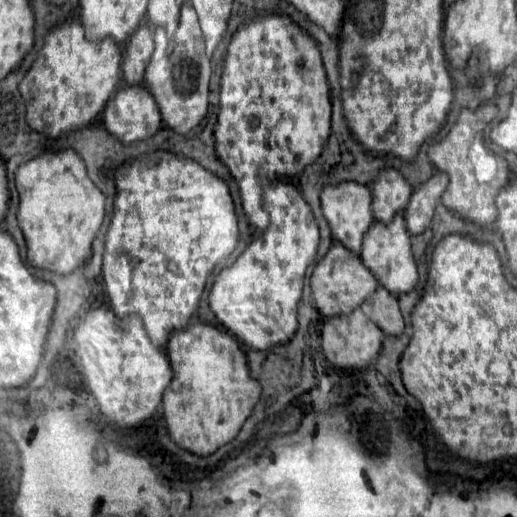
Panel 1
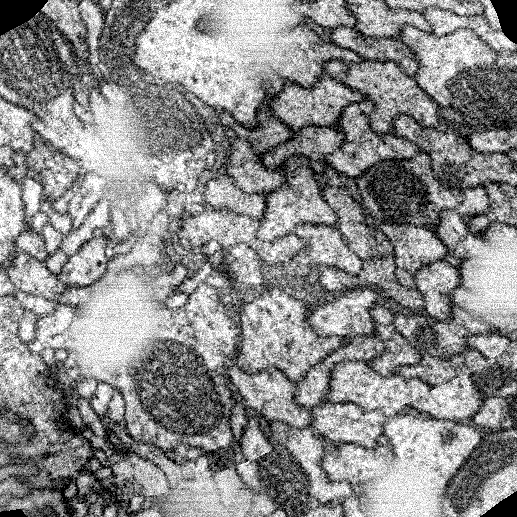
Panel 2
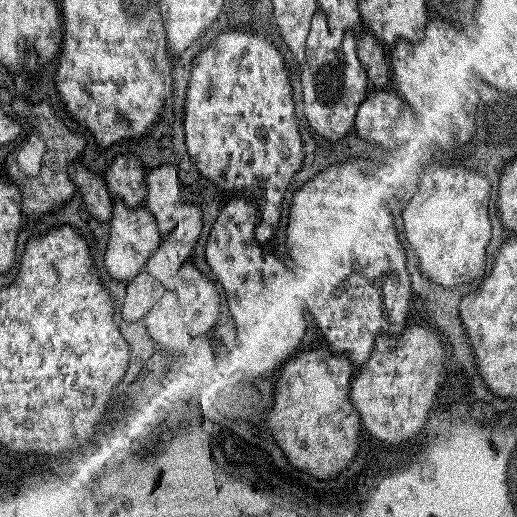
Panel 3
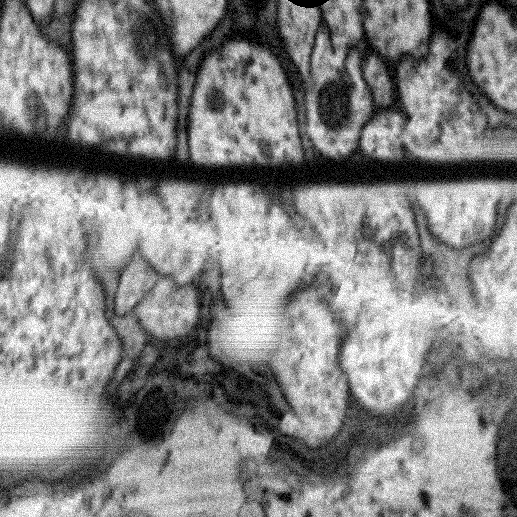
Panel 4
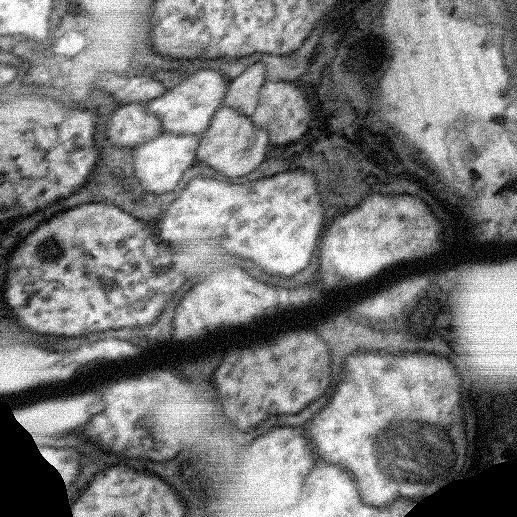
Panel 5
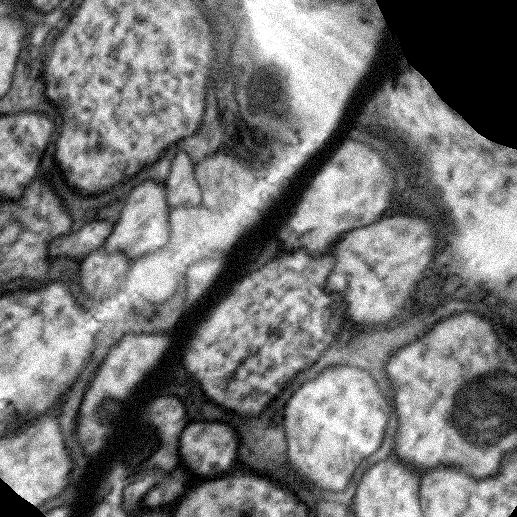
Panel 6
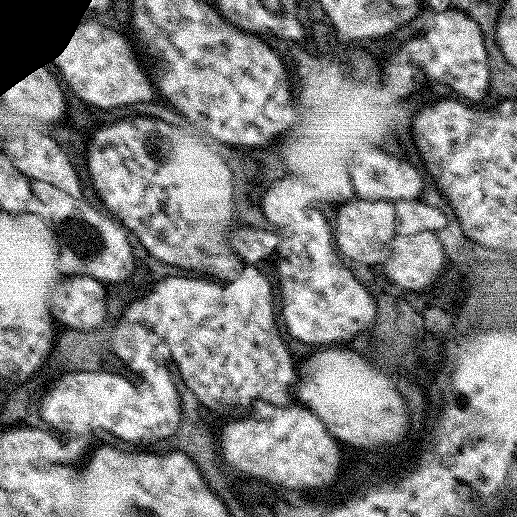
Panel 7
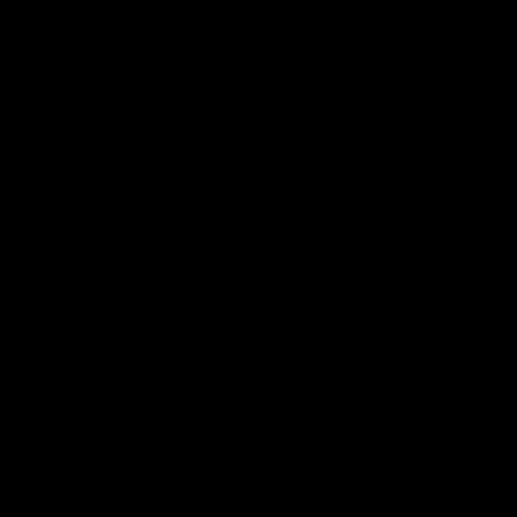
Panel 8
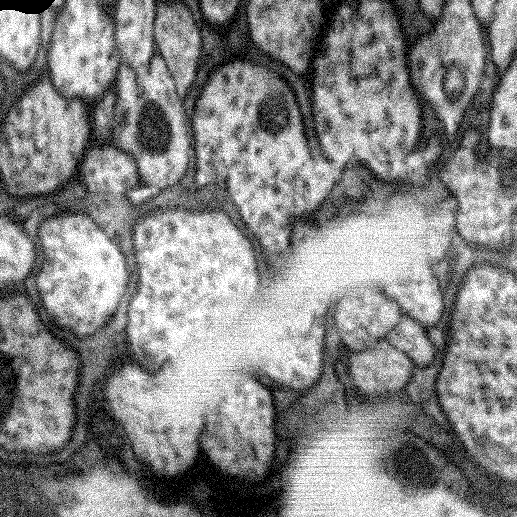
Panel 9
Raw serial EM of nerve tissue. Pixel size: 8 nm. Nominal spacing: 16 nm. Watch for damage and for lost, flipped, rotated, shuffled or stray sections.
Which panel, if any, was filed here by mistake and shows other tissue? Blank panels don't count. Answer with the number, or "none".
2

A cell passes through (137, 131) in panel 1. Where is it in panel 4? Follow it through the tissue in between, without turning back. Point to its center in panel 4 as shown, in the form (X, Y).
(388, 138)

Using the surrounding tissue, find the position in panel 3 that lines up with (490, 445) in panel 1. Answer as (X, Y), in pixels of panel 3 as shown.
(45, 436)

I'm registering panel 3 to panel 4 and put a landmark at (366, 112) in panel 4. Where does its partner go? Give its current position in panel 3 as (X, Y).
(362, 94)

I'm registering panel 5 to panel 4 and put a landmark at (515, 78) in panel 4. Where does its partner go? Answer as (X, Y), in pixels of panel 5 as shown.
(142, 510)

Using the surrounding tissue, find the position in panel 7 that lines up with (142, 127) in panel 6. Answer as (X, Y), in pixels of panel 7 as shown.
(470, 184)

